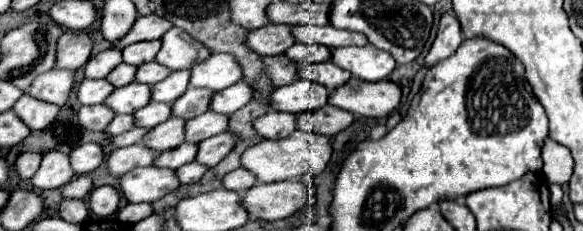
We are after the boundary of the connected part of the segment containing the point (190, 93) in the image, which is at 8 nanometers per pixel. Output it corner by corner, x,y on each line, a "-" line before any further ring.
187,88
187,92
173,104
173,114
183,116
185,120
195,118
209,110
213,90
209,88

